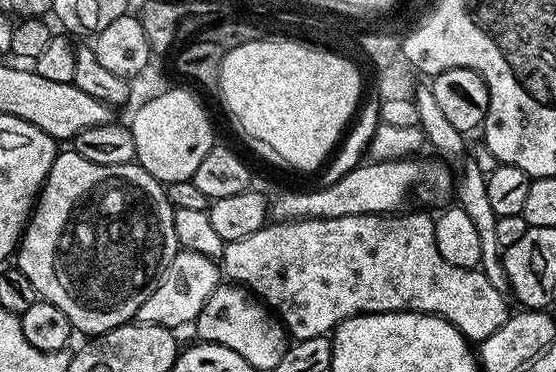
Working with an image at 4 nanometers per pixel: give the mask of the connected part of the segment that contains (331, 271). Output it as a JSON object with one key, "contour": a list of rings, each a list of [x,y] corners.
{"contour":[[[424,212],[400,215],[269,222],[254,230],[250,238],[227,241],[218,263],[229,281],[247,288],[273,308],[271,311],[288,329],[293,341],[328,336],[343,320],[375,312],[425,312],[450,322],[469,342],[490,338],[498,326],[508,321],[509,297],[491,284],[483,270],[450,266],[450,262],[438,254],[438,242],[434,238],[436,222],[431,215],[428,217]]]}

